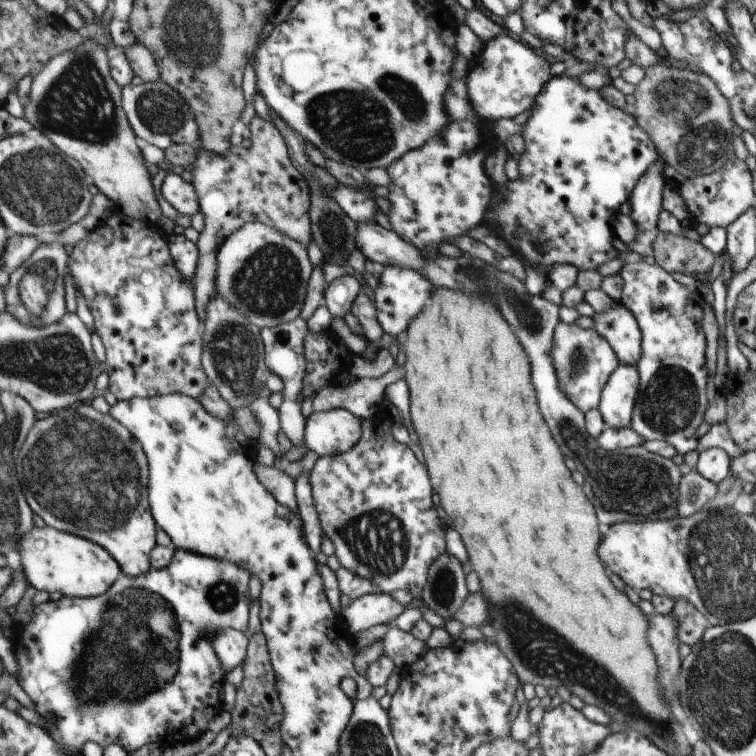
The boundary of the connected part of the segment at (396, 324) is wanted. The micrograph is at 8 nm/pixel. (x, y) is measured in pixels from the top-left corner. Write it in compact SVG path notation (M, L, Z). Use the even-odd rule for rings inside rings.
M396 266L384 267L383 273L374 290L375 316L382 332L390 336L402 336L407 322L421 310L427 300L427 280L421 278L417 271Z

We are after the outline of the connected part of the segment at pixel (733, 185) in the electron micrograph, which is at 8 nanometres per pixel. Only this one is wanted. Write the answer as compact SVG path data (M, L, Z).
M731 156L711 174L694 176L676 185L694 224L701 222L710 227L726 227L755 204L752 174L747 170L745 162L735 156Z

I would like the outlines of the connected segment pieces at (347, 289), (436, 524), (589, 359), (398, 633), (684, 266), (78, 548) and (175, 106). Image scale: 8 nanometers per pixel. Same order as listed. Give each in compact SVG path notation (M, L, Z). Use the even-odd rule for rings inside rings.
M343 275L333 279L323 293L324 305L331 318L342 319L359 292L361 292L361 286L353 276Z
M380 412L370 419L360 419L360 422L362 424L361 437L355 445L351 446L344 453L319 457L308 472L312 501L318 514L321 530L324 536L327 536L331 541L334 548L334 555L344 569L349 569L357 576L370 580L370 583L373 583L374 587L377 587L381 593L390 593L392 590L401 589L409 592L409 594L419 595L425 584L427 584L429 568L436 558L443 556L443 552L445 552L445 540L443 540L445 538L445 530L443 530L443 522L439 520L439 516L437 516L437 512L433 510L433 504L431 504L431 486L429 486L429 478L427 478L427 472L425 472L425 466L413 456L413 452L407 446L403 446L403 443L399 444L399 442L393 439L391 430L389 429L393 421L389 416ZM373 424L385 424L385 430L387 431L381 432Z
M558 321L554 326L548 356L552 360L558 389L562 390L571 404L582 413L591 408L598 408L603 388L619 365L619 356L611 344L593 328L581 329L575 323Z
M395 624L379 640L383 642L382 655L387 655L395 668L411 666L429 651L424 640L415 638L409 631L398 629Z
M661 232L652 242L651 256L659 268L668 273L681 272L685 275L708 272L714 258L714 254L700 242Z
M47 525L36 527L21 542L22 567L31 586L39 591L60 592L65 597L98 597L108 592L120 580L124 570L116 558L105 547L85 537L60 531Z
M163 80L143 82L123 88L123 106L139 138L166 151L174 144L197 144L199 127L189 101Z

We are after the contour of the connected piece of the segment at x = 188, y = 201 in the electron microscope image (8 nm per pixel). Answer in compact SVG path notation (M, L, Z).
M169 172L161 187L162 196L181 214L191 216L199 209L199 198L196 189L185 182L179 174Z

